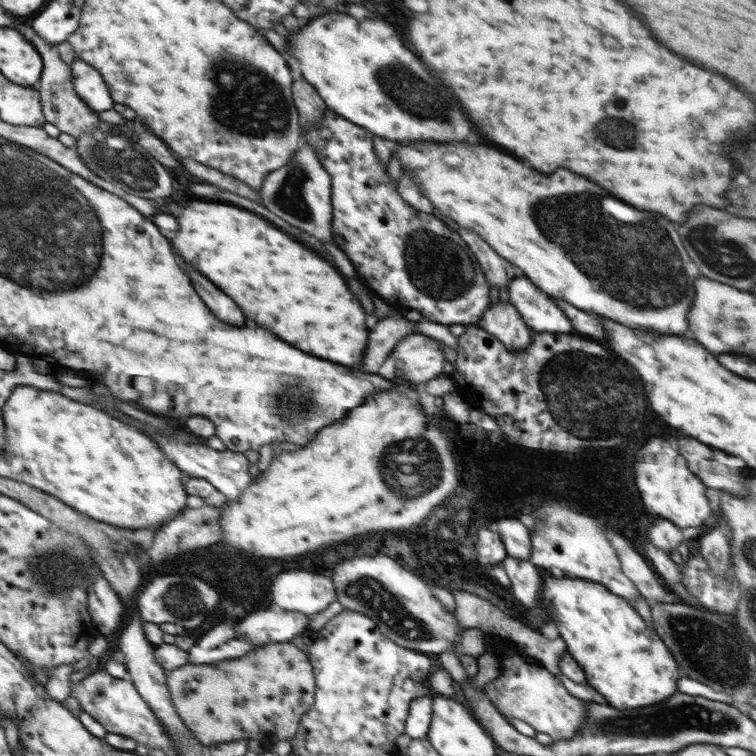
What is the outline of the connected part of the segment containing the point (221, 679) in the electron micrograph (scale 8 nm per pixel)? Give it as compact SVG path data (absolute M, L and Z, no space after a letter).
M290 642L270 644L238 659L211 665L188 663L168 672L168 683L171 684L172 699L175 699L179 716L204 745L252 739L262 743L279 743L296 737L302 716L314 703L316 678L309 657Z

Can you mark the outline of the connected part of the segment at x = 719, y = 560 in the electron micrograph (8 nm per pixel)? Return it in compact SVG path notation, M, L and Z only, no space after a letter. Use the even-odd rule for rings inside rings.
M722 516L717 517L717 522L709 532L699 535L700 551L712 570L726 577L726 569L730 567L730 525Z

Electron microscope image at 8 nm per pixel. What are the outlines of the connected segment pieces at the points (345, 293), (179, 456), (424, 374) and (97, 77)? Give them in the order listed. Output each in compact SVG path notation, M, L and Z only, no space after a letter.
M192 202L180 216L180 224L182 230L176 242L184 258L228 292L252 320L276 330L276 334L280 334L286 342L292 342L292 346L300 346L300 350L308 350L308 354L316 354L318 358L328 358L330 362L350 367L362 362L368 346L366 314L360 300L348 290L342 274L334 270L328 260L310 252L258 214L228 204Z
M158 436L158 442L164 446L166 454L186 472L196 474L196 478L205 478L216 485L217 490L225 494L228 500L240 502L243 494L255 484L256 478L252 476L251 462L244 453L226 449L225 451L202 446L202 444L190 444L186 440L172 440L166 436Z
M419 332L408 334L394 347L387 365L395 370L397 376L419 384L443 373L447 357L439 340Z
M76 57L72 65L76 89L88 105L99 113L104 110L114 110L117 102L102 72L80 57Z

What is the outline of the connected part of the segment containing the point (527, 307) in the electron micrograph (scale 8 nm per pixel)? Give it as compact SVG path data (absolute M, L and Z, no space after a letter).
M517 275L508 286L509 301L518 309L532 332L572 332L568 316L550 300L546 293L526 276Z

